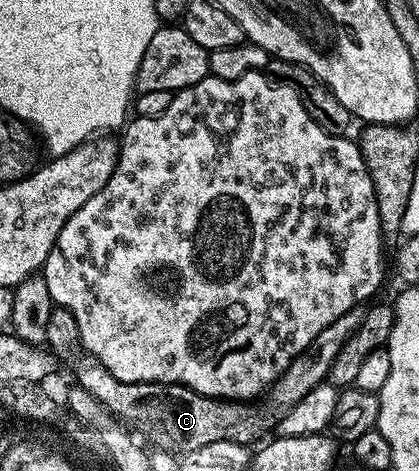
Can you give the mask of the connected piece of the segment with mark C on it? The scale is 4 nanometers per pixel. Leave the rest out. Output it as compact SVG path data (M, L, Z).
M53 306L50 322L46 324L44 343L64 359L80 354L72 363L76 370L75 382L86 389L90 397L100 402L101 407L110 415L131 428L137 427L144 434L152 435L157 444L173 452L183 453L202 449L202 445L210 445L210 441L234 441L252 445L255 439L263 440L282 421L282 417L286 417L286 413L290 413L290 409L294 409L294 405L298 405L298 401L302 401L302 397L314 389L314 385L328 379L334 357L342 353L342 345L346 345L346 341L350 341L352 334L362 325L365 314L363 306L352 307L342 317L338 317L338 321L330 321L330 325L326 325L326 329L322 329L322 333L318 333L318 337L314 337L314 341L310 341L310 345L306 345L298 357L294 357L292 364L276 378L265 394L259 396L258 401L212 399L194 389L183 387L181 383L118 381L118 377L110 374L92 355L81 353L78 321L74 321L74 313L64 307Z

